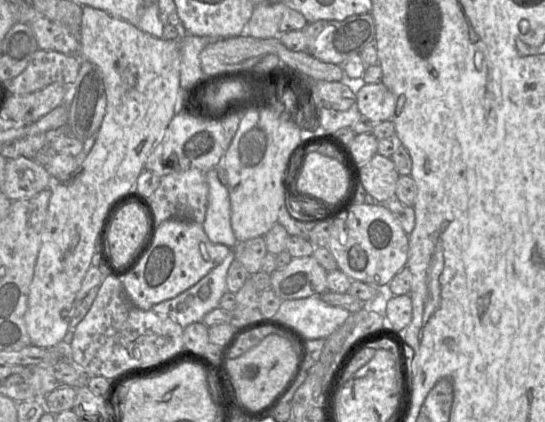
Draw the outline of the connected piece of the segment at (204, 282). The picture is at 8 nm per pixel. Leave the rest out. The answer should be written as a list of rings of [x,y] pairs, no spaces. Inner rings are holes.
[[[234,251],[199,282],[174,298],[154,305],[151,310],[158,316],[168,316],[183,328],[202,322],[211,310],[218,308],[221,297],[227,290],[227,272],[235,260]]]

